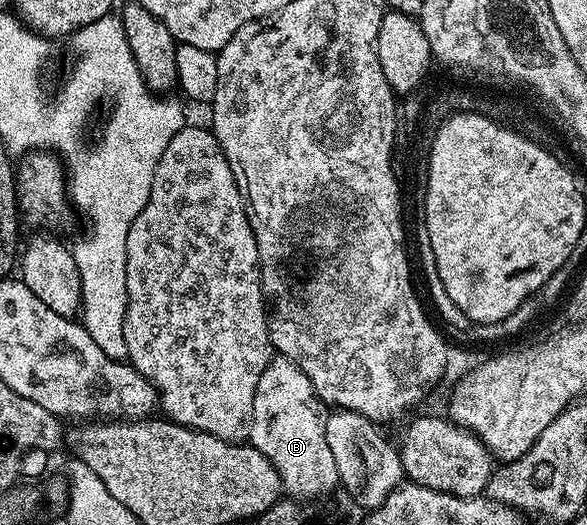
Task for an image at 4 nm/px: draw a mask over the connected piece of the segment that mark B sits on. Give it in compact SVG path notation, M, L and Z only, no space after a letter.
M271 357L260 384L256 384L248 442L268 456L280 476L283 491L295 500L322 498L339 489L336 459L328 449L327 413L327 407L312 388L312 380L304 376L302 369L287 358Z

